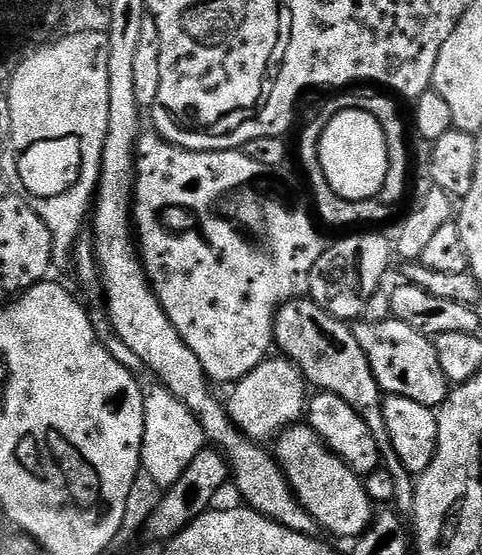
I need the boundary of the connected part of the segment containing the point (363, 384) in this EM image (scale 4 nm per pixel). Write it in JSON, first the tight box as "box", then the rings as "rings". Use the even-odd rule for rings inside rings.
{"box":[273,297,415,516],"rings":[[[302,297],[281,304],[275,317],[273,337],[276,348],[279,351],[283,350],[280,352],[300,368],[310,386],[315,385],[322,392],[343,397],[363,417],[368,429],[371,430],[375,445],[379,448],[382,464],[392,477],[394,508],[402,516],[412,516],[415,479],[401,462],[399,453],[395,451],[391,442],[387,421],[383,418],[384,394],[375,381],[366,353],[359,346],[359,341],[355,341],[352,326],[344,319],[336,319],[314,299]]]}

